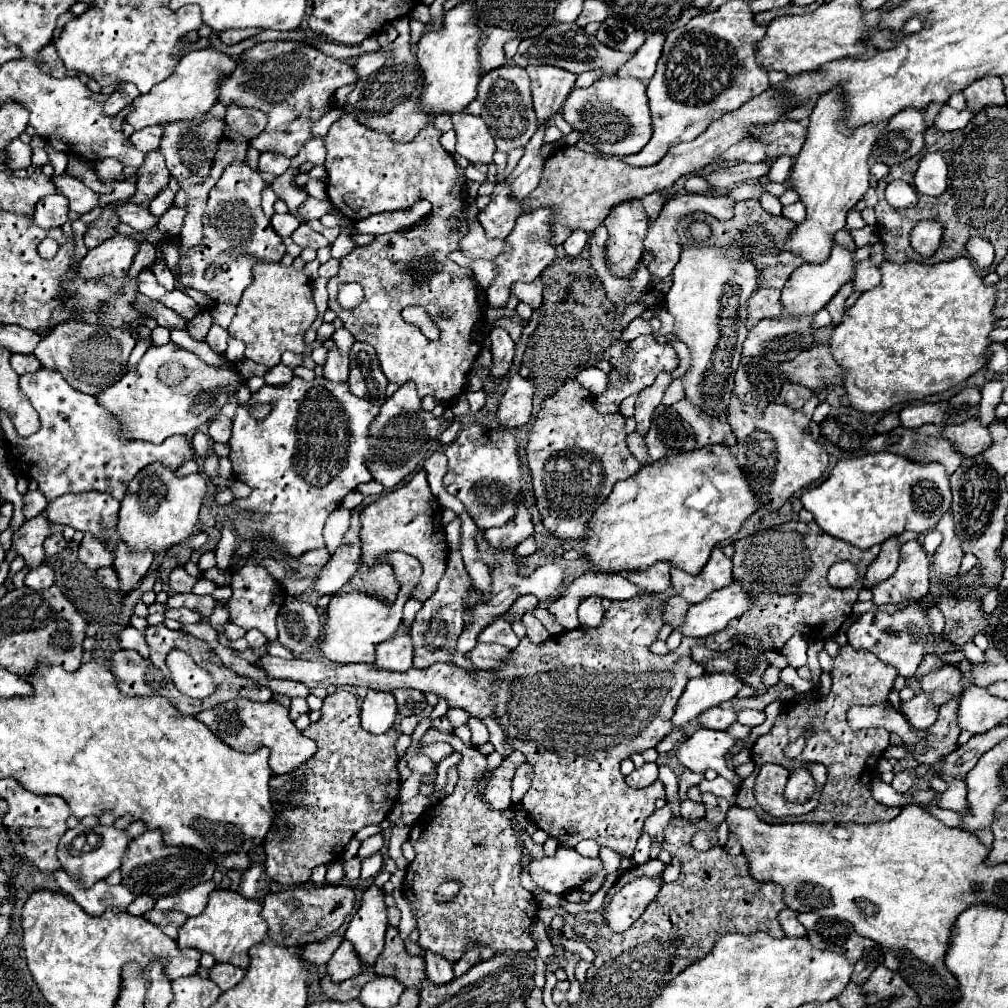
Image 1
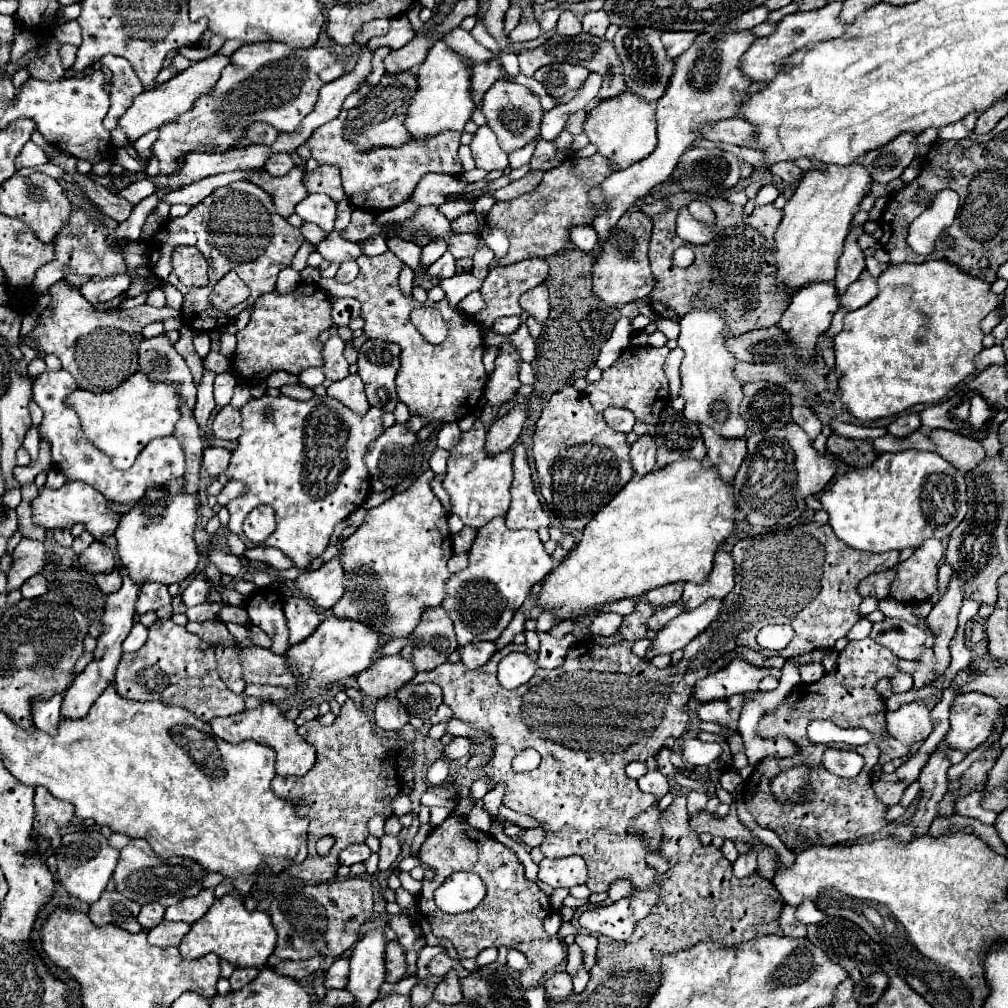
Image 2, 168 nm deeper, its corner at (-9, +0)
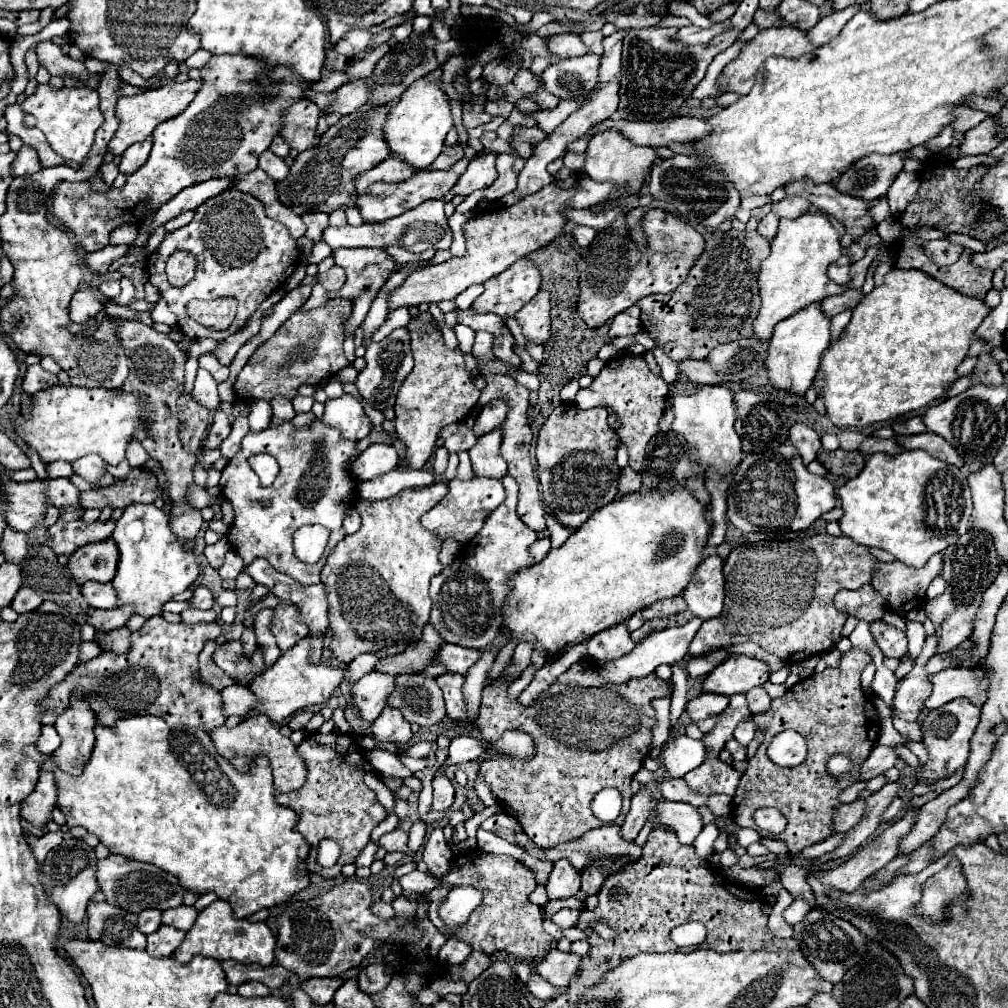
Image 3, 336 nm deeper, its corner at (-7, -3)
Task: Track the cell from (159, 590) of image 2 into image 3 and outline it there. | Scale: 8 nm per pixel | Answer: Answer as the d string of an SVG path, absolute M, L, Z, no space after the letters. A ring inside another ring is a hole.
M134 605L116 607L116 609L110 609L110 611L92 609L88 613L88 623L94 625L94 629L120 629L128 623L132 613L134 613Z

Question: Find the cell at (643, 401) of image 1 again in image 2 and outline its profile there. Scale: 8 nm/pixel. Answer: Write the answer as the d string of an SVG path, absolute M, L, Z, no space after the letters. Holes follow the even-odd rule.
M652 436L638 438L630 448L630 462L636 476L646 476L654 470L656 464L656 444Z

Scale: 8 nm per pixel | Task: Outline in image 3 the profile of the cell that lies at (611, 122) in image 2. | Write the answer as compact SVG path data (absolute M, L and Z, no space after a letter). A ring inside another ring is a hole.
M606 129L600 133L594 133L590 137L590 145L586 149L586 167L584 173L594 181L614 181L614 183L630 183L638 185L646 173L646 169L652 167L656 161L654 147L642 147L634 145L630 139L626 139L618 129Z

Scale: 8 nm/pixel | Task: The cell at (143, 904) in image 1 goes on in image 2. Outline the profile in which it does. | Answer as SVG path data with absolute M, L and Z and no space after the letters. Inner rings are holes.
M152 902L152 904L142 906L142 910L140 910L140 914L138 914L138 922L140 922L146 930L158 926L162 920L164 920L164 906L160 906L158 902Z

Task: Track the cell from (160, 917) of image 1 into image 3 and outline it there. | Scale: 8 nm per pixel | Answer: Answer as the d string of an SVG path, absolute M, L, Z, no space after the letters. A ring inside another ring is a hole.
M162 925L158 931L146 935L146 951L152 955L152 957L168 957L174 953L174 949L184 941L186 933L176 929L176 927L166 927Z

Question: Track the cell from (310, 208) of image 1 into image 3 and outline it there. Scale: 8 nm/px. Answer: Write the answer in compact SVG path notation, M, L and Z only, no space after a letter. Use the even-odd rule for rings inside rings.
M304 213L302 221L308 227L306 237L316 243L316 241L320 241L320 233L328 227L328 213Z

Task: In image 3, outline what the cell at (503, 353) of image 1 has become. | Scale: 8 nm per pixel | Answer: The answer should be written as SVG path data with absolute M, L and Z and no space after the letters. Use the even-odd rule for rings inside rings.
M494 399L488 405L484 405L484 409L480 411L476 425L472 429L476 429L476 435L484 435L496 427L500 427L504 423L508 415L508 401L506 399Z

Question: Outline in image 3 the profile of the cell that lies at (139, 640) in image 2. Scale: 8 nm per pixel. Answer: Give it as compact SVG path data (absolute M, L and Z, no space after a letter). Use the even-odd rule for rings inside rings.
M120 627L112 633L108 633L108 649L114 653L128 653L130 651L130 635L132 635L132 631L128 627Z

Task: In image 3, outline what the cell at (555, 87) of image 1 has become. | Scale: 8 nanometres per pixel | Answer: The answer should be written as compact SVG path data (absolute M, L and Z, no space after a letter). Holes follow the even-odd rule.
M588 53L576 59L562 59L554 65L548 65L542 73L546 91L560 99L586 99L592 85L596 85L598 61L600 57Z

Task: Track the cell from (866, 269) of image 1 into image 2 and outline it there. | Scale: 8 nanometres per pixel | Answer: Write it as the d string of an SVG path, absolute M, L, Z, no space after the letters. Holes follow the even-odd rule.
M864 270L860 274L860 278L846 288L846 294L838 296L838 300L840 300L842 308L852 312L852 310L858 310L858 308L866 306L876 294L878 294L876 280L868 274L868 270Z

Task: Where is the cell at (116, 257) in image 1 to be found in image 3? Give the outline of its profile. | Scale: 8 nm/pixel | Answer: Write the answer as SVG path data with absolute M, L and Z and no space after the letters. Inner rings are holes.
M84 287L76 291L70 301L70 317L74 323L84 323L90 317L94 317L102 307L104 303L96 297L94 287Z

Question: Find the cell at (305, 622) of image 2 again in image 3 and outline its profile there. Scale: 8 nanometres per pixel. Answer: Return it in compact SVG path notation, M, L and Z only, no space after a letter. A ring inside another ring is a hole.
M280 603L274 609L272 633L274 633L274 637L278 641L278 647L282 651L288 651L292 645L296 645L296 641L306 637L308 631L310 631L308 625L300 621L298 607L294 607L290 603Z

